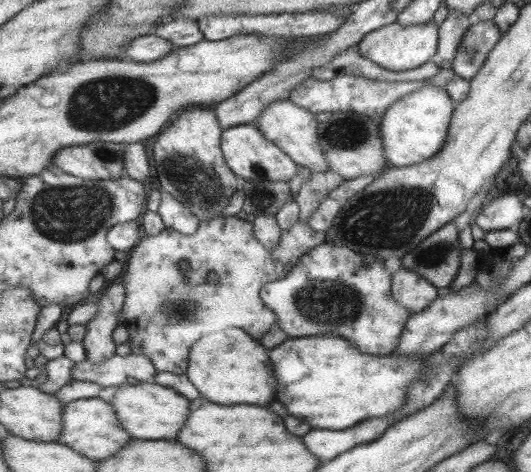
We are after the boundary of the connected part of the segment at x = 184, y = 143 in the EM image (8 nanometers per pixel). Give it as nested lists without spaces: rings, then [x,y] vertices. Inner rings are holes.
[[[196,107],[164,128],[154,149],[162,189],[188,205],[202,221],[226,215],[228,205],[242,189],[243,180],[231,168],[223,150],[224,133],[215,108]]]

